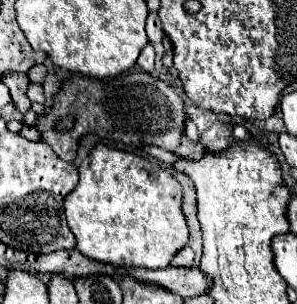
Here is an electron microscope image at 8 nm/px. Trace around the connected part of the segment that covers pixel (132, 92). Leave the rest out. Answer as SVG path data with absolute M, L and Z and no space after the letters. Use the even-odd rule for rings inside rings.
M133 71L119 75L109 81L83 79L73 77L63 85L59 95L55 97L53 113L37 119L37 129L43 141L63 159L75 159L75 145L71 141L79 141L79 135L93 133L111 141L121 141L125 145L157 145L167 151L175 151L181 143L181 135L185 129L187 111L183 107L183 99L161 79L151 77L145 71ZM61 117L73 117L75 123L69 131L57 133L53 123Z

